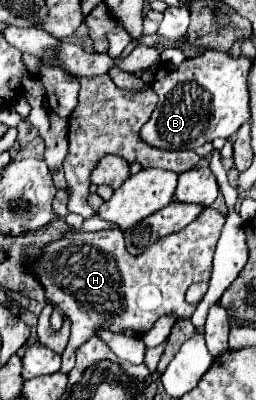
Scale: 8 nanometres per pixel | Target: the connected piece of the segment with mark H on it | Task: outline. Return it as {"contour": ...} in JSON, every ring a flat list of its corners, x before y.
{"contour":[[208,207,196,221,184,227,184,231,156,241,138,257,126,251,124,233,120,233,120,229,106,229,66,235,46,245,38,259,28,259,24,265,40,279,40,285,44,285,46,301,64,311,72,321,70,343,62,355,60,373,68,375,74,369,76,347,88,341,98,327,106,327,114,333,122,333,124,329,146,333,166,313,190,319,197,304,185,301,186,289,192,283,208,281,212,273,212,253,224,221,226,217,222,213]]}

